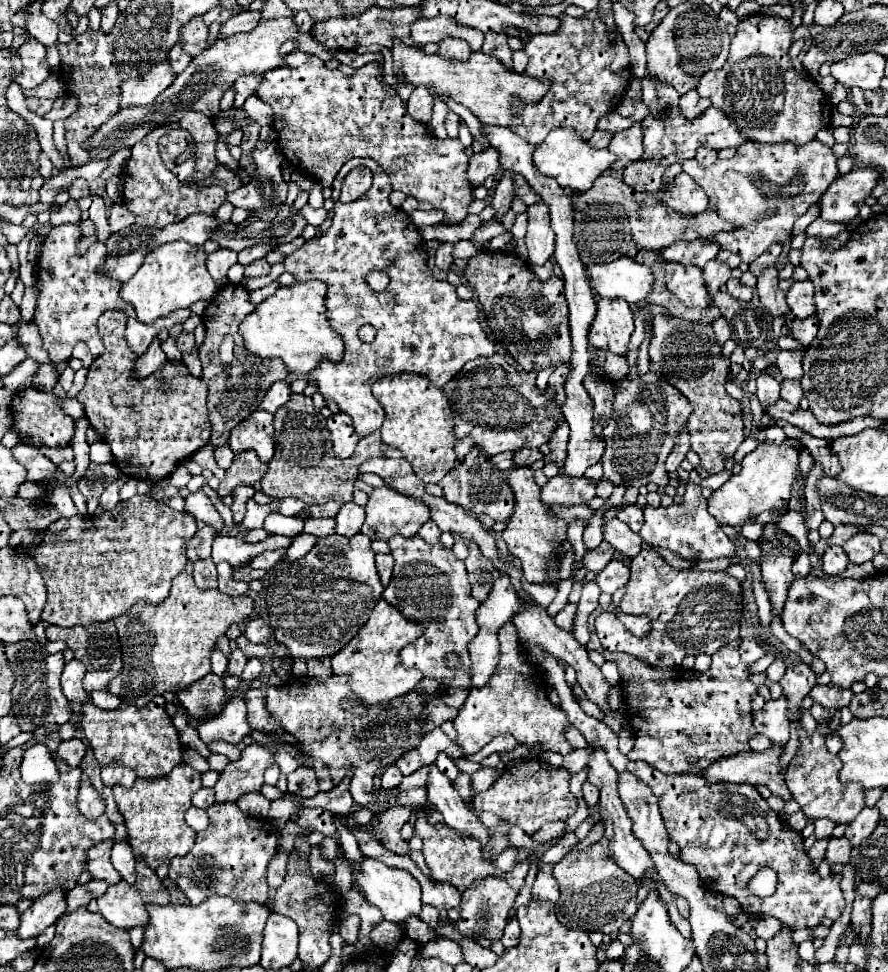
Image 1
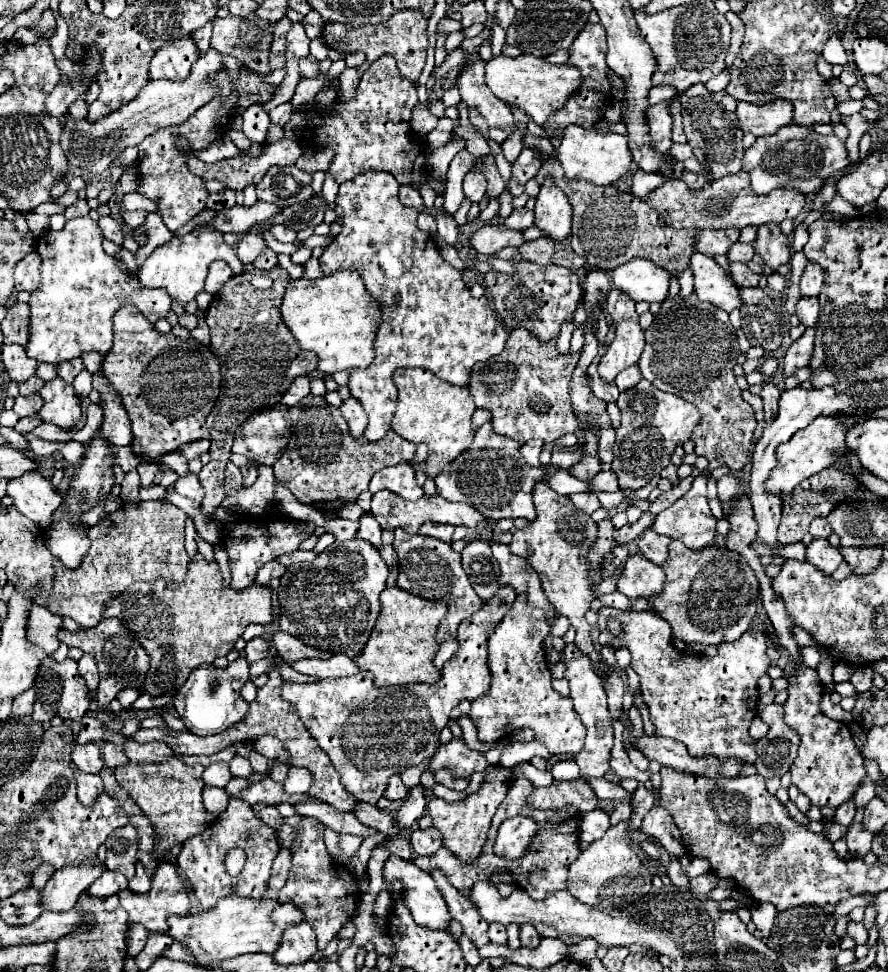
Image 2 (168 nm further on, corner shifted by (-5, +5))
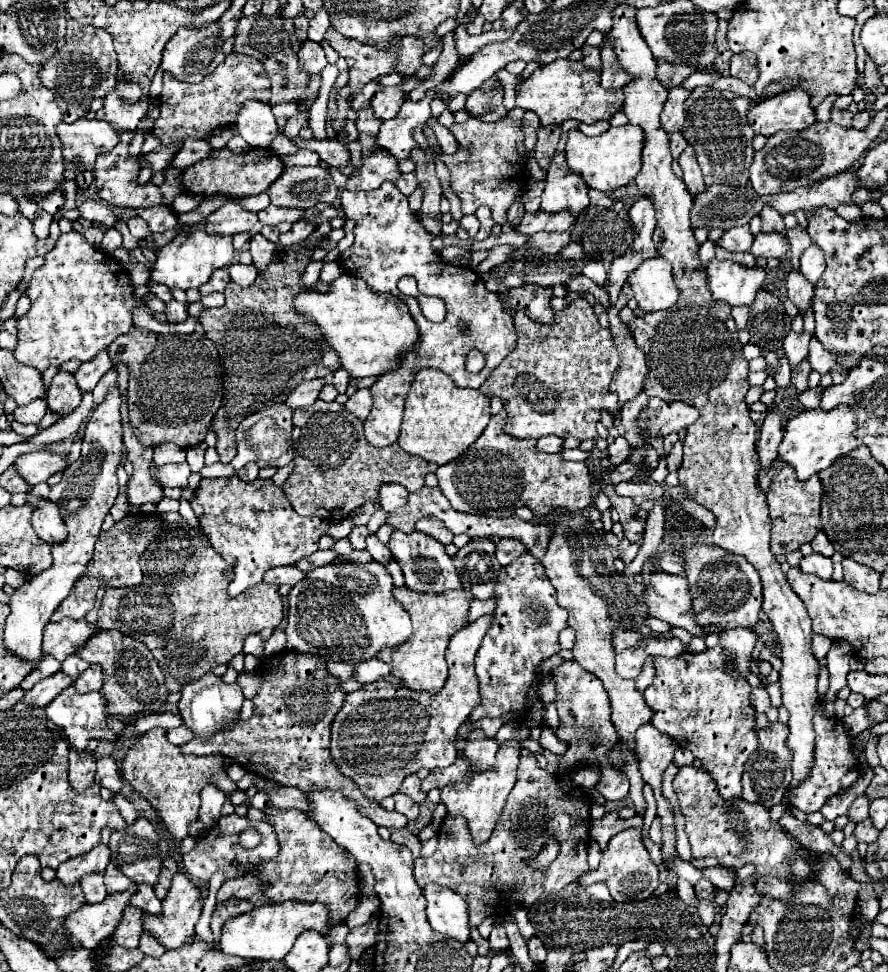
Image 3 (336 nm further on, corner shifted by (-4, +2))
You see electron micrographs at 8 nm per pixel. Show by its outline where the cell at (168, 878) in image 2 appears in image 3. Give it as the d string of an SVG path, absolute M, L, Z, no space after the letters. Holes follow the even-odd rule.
M176 873L172 879L172 889L168 897L162 901L162 917L144 915L144 931L150 931L158 939L158 943L164 945L166 949L178 949L184 943L192 943L194 925L200 919L202 905L204 905L204 899L200 895L200 889L184 873Z

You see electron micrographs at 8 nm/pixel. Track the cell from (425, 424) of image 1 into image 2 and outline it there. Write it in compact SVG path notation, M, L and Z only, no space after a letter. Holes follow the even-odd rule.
M397 368L393 382L399 390L399 404L391 430L409 442L425 442L429 446L429 456L421 470L427 478L435 478L437 472L443 472L447 464L473 442L475 432L471 430L471 416L475 412L475 402L467 388L453 386L425 368Z

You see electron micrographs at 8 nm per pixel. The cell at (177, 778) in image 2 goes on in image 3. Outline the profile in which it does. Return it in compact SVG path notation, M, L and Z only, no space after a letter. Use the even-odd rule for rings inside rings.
M160 727L146 731L142 739L130 747L126 759L122 761L122 775L144 799L150 801L150 805L162 817L166 829L174 837L184 839L188 835L188 825L198 819L200 791L224 769L224 757L218 753L206 757L184 755L178 745L168 743L166 733L168 731Z

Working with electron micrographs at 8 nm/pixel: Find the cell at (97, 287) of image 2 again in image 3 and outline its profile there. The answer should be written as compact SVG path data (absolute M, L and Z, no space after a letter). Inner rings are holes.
M70 231L60 235L56 247L46 253L44 265L32 273L28 283L26 295L30 297L32 307L24 317L16 319L18 345L14 349L14 357L24 365L36 367L38 371L44 371L50 365L60 367L70 359L92 361L98 351L107 349L116 337L126 333L132 325L132 309L144 303L136 299L130 277L120 267L122 265L118 265L112 257L102 255L102 251L88 245L80 233Z

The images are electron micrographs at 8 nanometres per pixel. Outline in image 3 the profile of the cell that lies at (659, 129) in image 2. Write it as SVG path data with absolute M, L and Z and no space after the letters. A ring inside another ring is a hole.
M674 87L670 89L668 93L668 101L664 105L664 111L662 111L662 127L666 133L674 133L674 131L682 131L682 125L684 125L684 101L688 99L690 91L684 89L684 87Z

